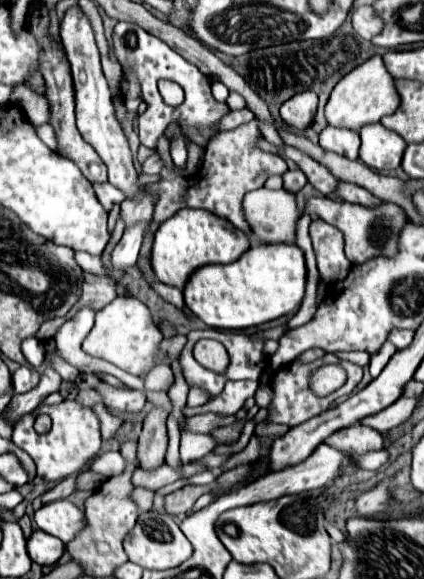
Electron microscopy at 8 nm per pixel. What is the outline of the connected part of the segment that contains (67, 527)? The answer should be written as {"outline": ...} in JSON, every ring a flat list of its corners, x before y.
{"outline":[[55,500,55,502,43,504,35,512,35,524,43,532,57,536,67,544,83,530,85,514,69,500]]}

